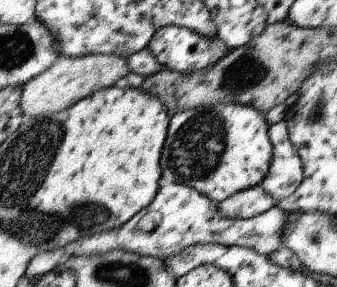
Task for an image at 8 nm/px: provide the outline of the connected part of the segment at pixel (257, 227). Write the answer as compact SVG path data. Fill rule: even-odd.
M163 181L155 198L149 206L139 210L131 220L127 220L119 228L111 228L105 232L97 232L79 240L78 256L93 256L109 252L113 248L139 254L140 257L159 259L175 256L189 246L195 244L218 244L223 246L237 245L257 250L259 254L271 254L281 246L283 222L287 220L287 212L276 204L273 208L249 219L232 219L221 216L217 205L207 200L203 194L190 186Z

